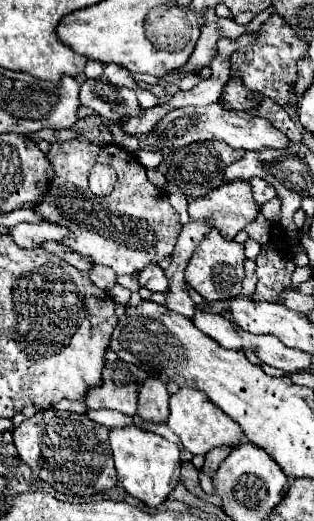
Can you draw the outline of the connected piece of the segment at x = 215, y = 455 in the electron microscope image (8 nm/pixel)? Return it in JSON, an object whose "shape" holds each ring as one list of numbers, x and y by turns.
{"shape":[[218,446,218,448,212,448,208,454,206,454,206,462,202,466,202,470,206,474,214,474,218,470,218,464,232,452,232,446]]}

